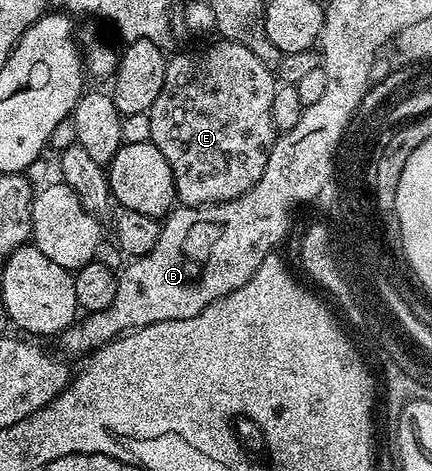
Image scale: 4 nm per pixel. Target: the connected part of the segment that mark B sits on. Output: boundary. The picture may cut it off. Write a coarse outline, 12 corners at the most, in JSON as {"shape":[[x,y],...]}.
{"shape":[[331,107],[280,132],[237,199],[174,206],[61,332],[88,356],[239,289],[291,226],[299,167],[329,169]]}

